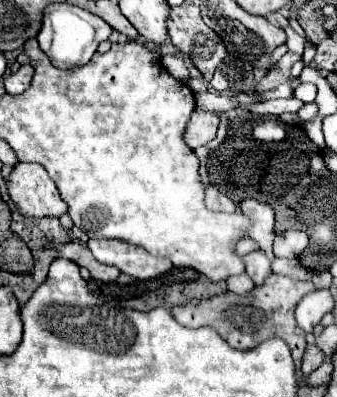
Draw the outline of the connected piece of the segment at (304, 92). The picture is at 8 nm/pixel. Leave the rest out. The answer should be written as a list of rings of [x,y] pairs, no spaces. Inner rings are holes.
[[[295,84],[295,98],[299,98],[301,102],[315,102],[315,94],[317,94],[317,88],[315,84]]]

